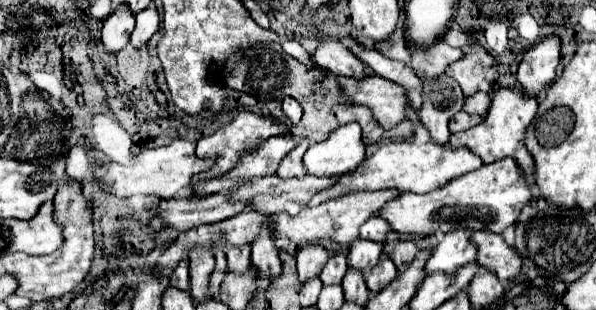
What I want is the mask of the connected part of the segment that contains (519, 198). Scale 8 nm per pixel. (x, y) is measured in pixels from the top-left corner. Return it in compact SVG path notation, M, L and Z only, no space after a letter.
M503 158L499 162L481 166L475 172L459 176L433 192L413 194L401 192L401 196L389 200L377 216L389 222L391 230L399 234L419 234L431 236L435 232L453 232L457 226L469 230L487 230L499 234L507 226L517 222L521 208L531 200L531 190L525 178L517 172L513 158Z

